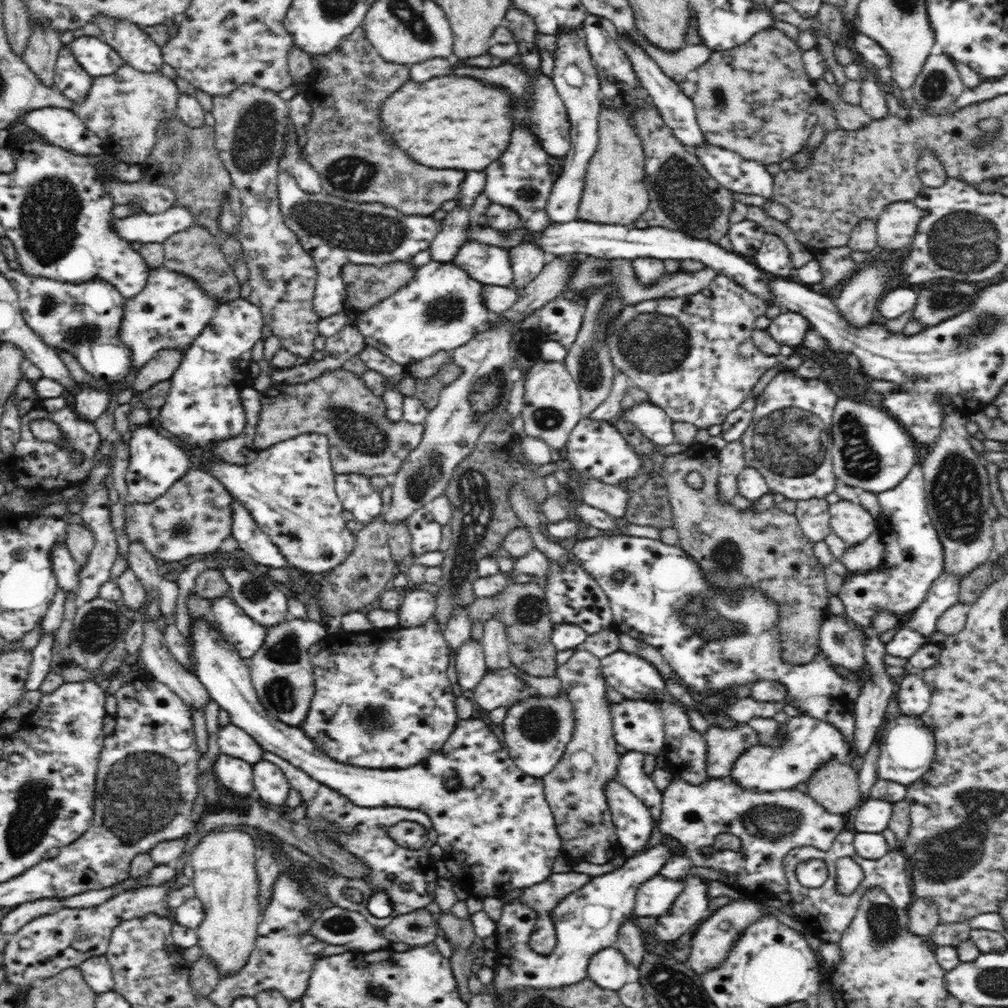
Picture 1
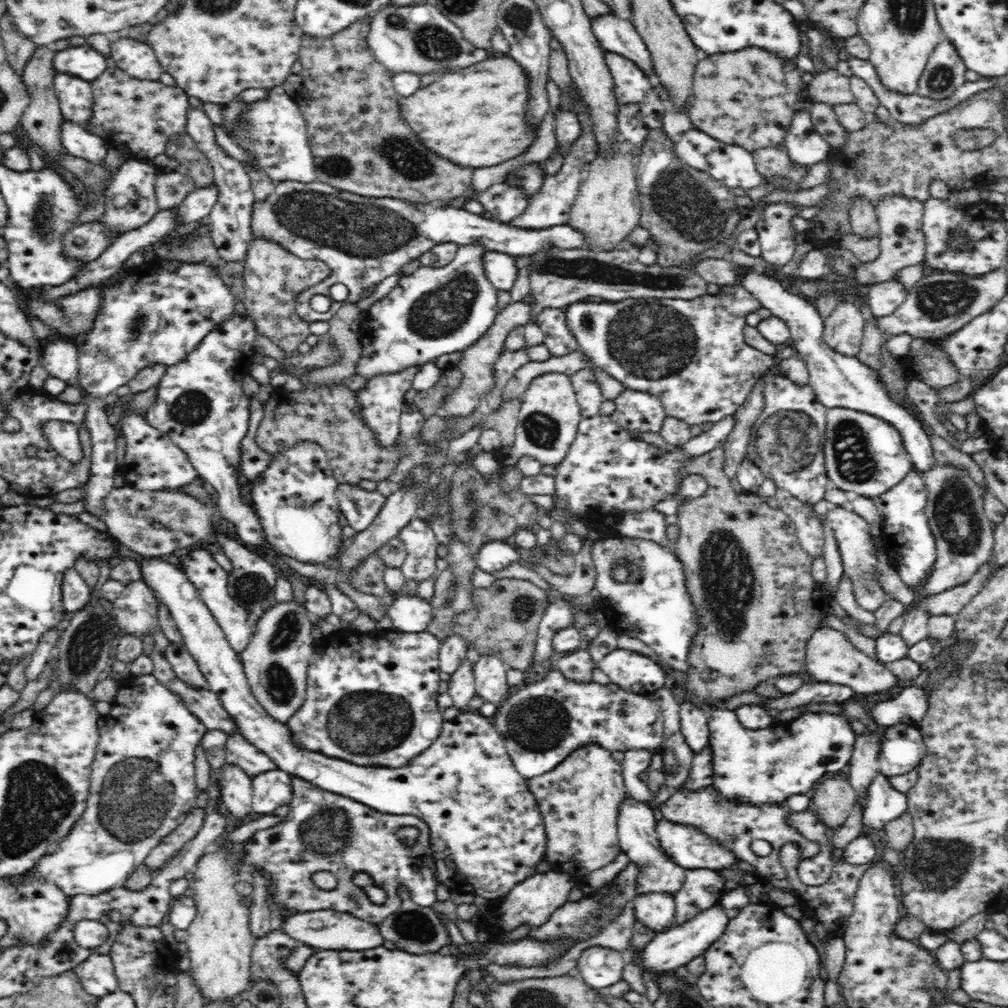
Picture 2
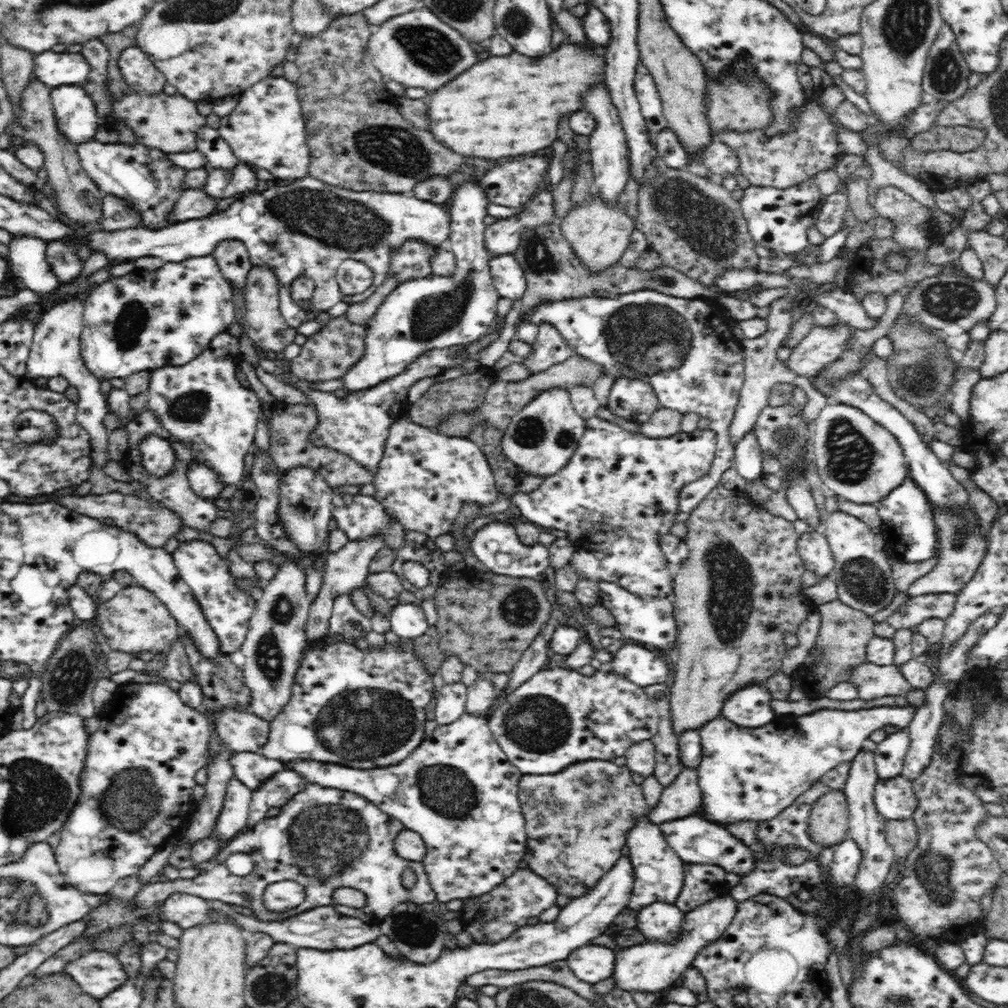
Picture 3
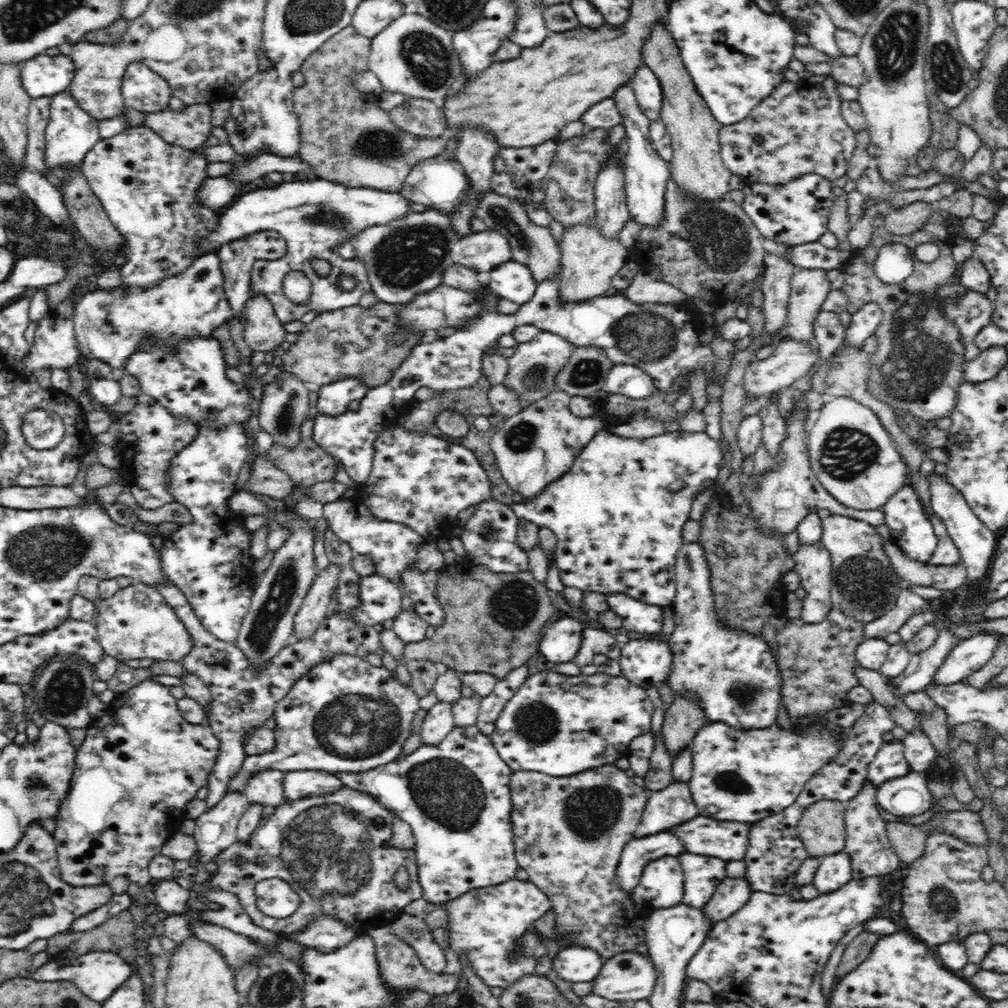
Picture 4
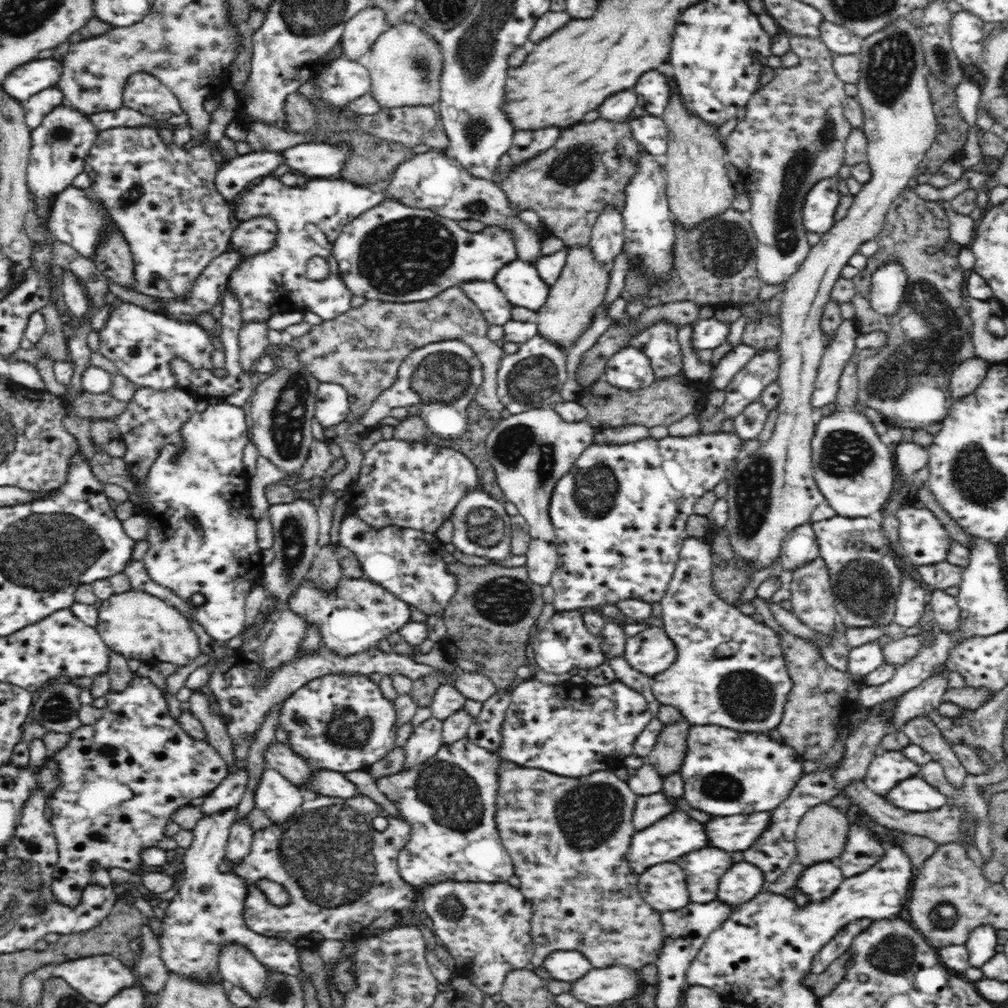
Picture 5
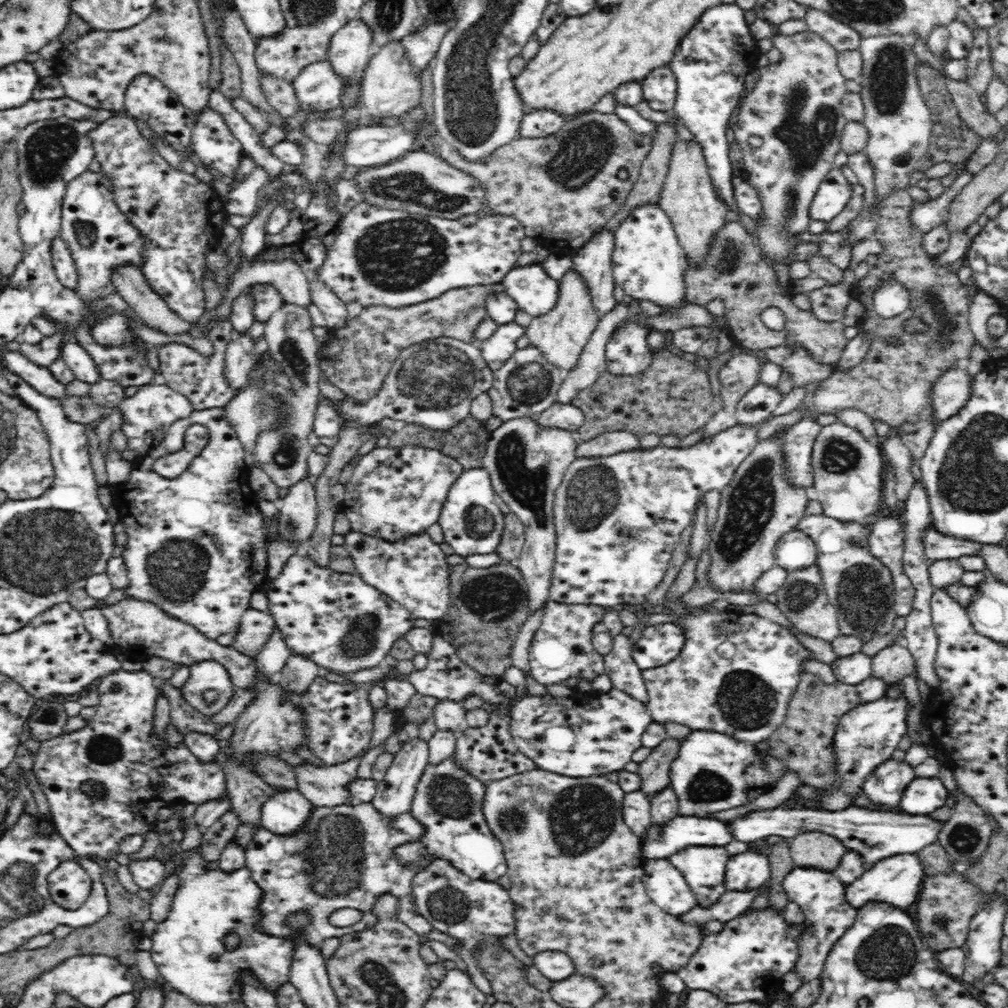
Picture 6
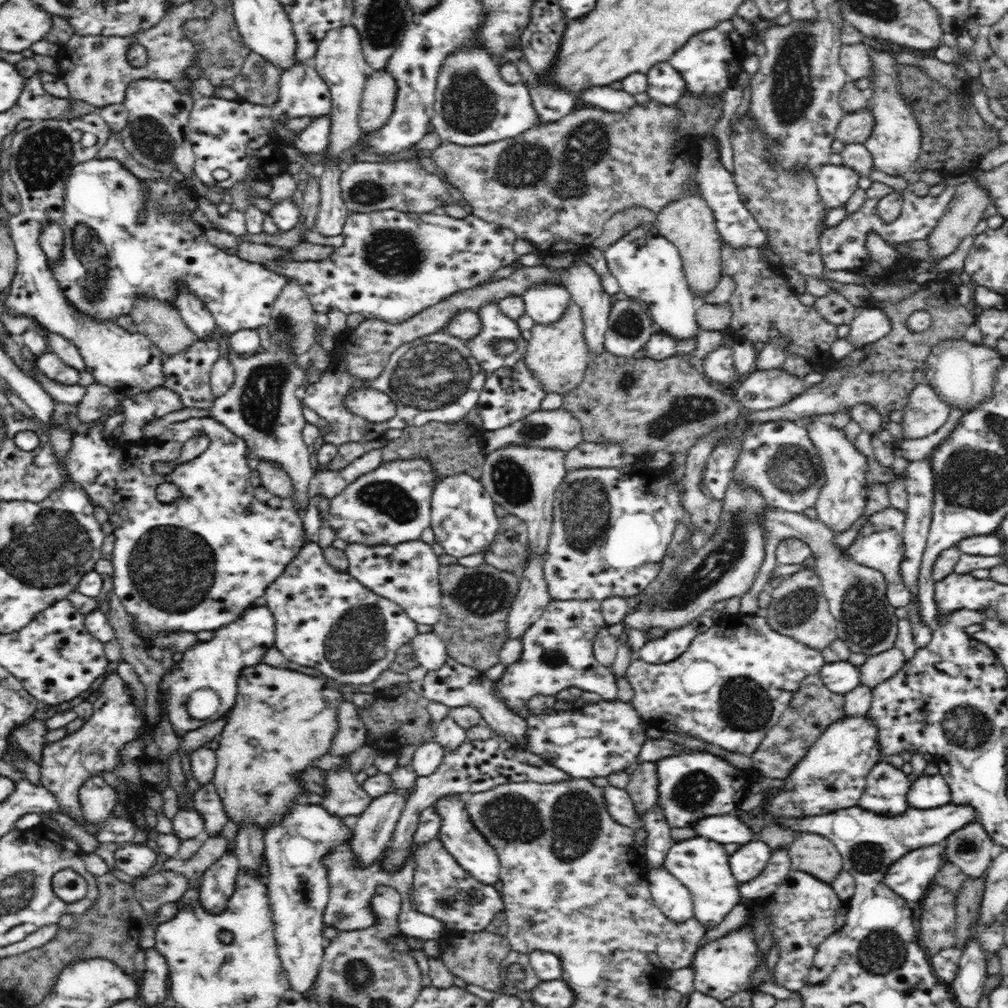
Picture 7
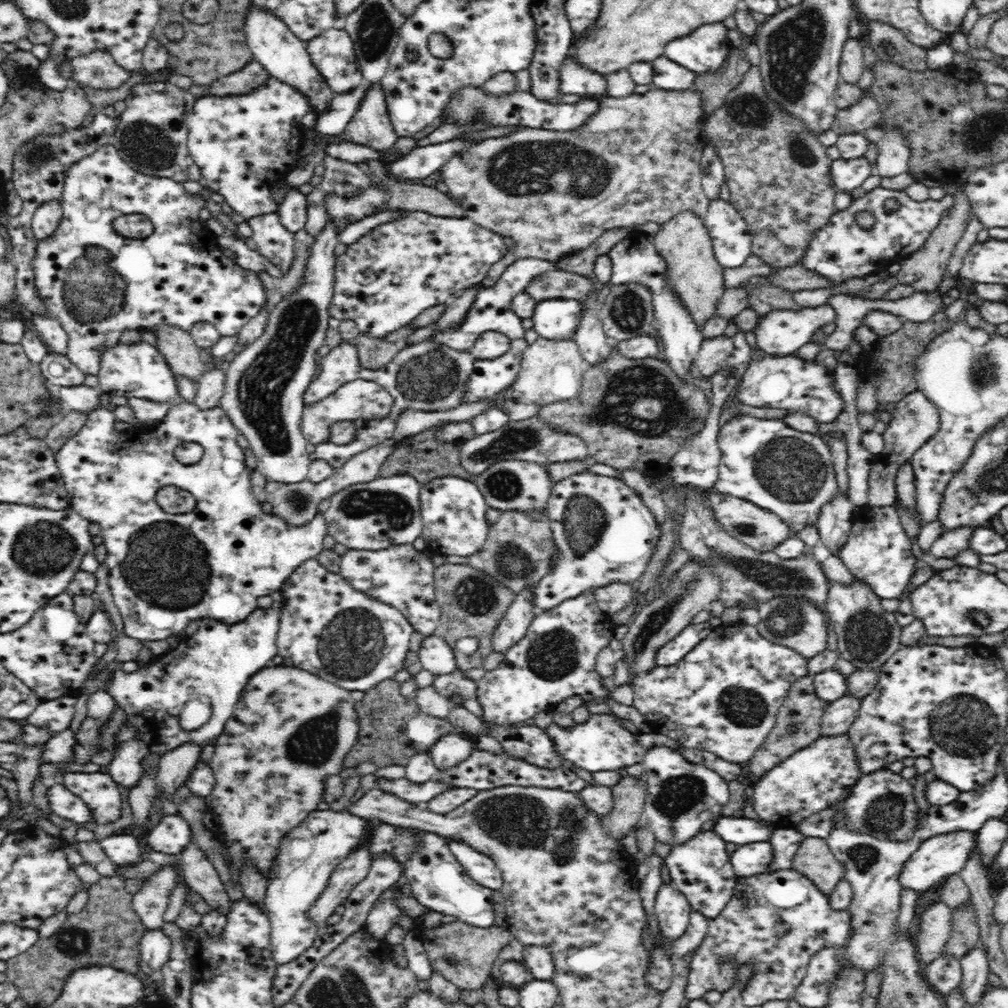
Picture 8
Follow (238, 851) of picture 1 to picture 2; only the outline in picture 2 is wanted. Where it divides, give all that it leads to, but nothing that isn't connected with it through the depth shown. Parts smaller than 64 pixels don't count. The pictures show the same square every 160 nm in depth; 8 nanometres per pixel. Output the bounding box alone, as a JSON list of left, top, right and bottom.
[185,854,256,1002]

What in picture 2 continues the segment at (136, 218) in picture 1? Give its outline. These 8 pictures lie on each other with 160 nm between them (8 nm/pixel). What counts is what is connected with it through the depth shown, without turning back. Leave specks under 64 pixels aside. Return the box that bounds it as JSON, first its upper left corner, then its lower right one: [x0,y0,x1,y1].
[63,184,218,262]

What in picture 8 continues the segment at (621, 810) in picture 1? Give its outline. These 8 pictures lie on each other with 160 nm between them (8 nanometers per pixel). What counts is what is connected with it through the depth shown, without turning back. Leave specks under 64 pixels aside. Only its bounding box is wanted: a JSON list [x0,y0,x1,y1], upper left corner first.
[653,884,692,940]

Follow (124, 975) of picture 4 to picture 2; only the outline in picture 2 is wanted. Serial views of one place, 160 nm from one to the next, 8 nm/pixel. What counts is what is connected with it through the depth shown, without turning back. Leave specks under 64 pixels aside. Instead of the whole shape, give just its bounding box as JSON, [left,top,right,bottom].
[73,952,118,997]

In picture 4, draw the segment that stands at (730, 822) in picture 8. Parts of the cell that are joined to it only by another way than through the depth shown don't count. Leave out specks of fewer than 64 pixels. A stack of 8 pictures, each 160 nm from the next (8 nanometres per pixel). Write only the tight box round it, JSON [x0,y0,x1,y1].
[616,829,686,894]

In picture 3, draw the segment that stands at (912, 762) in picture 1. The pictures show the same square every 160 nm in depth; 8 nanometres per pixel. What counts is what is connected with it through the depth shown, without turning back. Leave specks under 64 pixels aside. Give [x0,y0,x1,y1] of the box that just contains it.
[874,730,910,780]

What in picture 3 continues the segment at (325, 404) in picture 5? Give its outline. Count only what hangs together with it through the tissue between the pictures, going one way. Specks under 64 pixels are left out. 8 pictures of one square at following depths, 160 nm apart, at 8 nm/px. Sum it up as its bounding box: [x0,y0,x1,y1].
[341,181,501,392]

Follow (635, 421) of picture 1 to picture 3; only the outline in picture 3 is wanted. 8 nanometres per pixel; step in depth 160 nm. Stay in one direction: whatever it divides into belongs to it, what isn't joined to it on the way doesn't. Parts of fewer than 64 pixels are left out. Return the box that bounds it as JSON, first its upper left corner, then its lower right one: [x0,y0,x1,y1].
[607,376,660,425]

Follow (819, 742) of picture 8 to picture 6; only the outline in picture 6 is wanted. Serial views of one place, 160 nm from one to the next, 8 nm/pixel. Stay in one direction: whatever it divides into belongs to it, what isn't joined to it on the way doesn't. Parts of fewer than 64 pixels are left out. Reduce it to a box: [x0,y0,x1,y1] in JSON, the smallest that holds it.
[814,697,908,811]

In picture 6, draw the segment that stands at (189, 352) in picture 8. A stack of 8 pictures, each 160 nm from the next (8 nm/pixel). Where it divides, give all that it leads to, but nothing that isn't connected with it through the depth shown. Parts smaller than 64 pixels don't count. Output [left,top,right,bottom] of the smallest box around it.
[113,265,192,334]

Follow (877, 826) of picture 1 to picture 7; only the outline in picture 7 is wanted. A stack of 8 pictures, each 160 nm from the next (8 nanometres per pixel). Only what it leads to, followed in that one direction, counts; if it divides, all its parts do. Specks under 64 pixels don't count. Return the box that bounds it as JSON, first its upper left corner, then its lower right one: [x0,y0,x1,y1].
[907,775,952,810]

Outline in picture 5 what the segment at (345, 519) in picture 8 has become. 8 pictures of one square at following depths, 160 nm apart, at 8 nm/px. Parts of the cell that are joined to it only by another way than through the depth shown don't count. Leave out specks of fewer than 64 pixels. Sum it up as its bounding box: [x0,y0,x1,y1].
[349,439,479,533]

